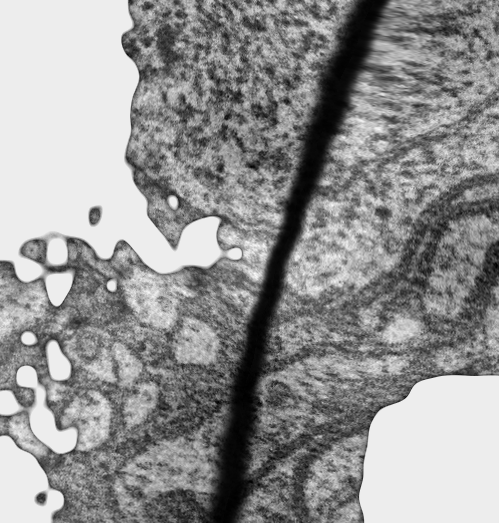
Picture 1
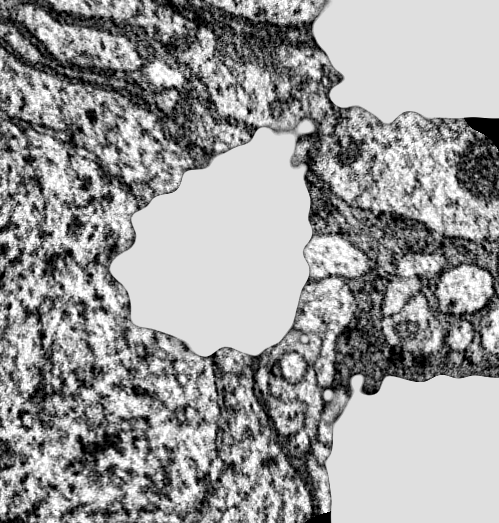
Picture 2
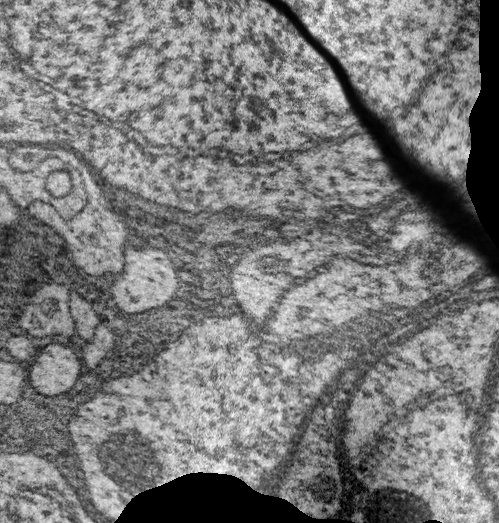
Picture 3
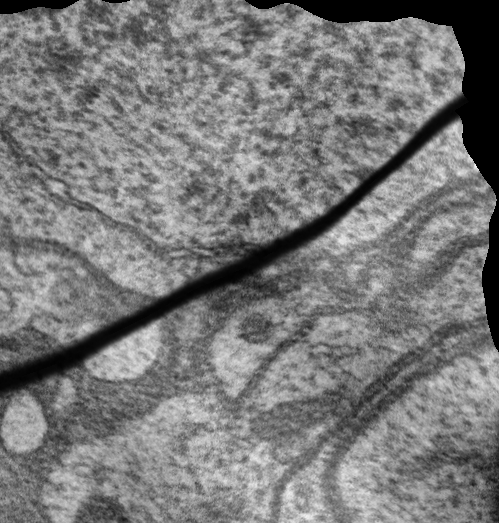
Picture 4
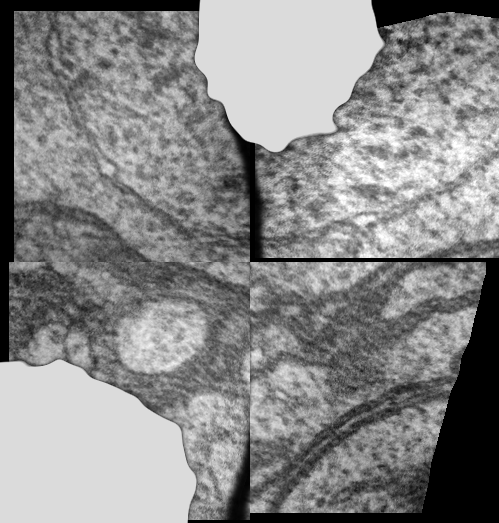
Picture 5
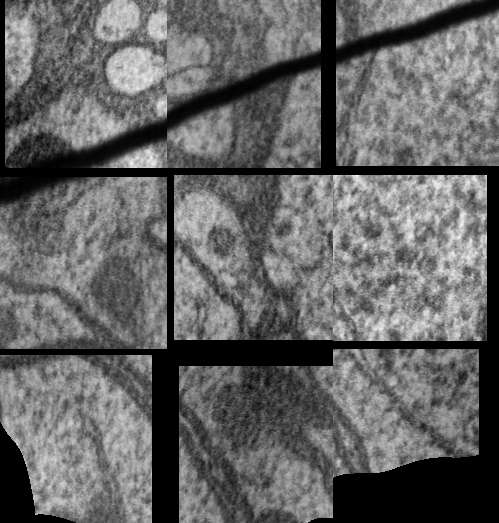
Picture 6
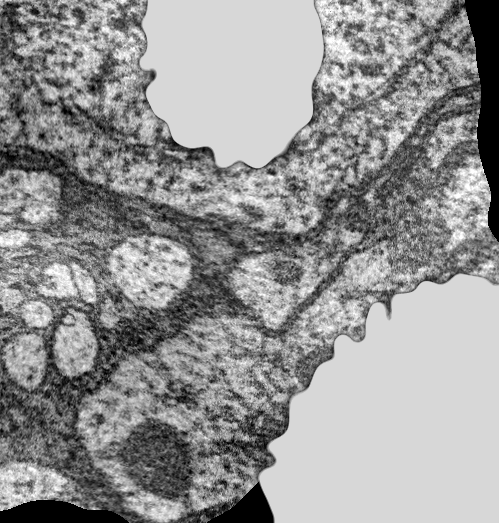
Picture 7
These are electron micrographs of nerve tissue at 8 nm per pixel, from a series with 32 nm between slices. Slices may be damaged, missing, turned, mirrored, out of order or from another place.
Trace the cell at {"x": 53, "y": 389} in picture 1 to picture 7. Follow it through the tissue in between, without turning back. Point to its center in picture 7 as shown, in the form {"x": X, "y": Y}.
{"x": 36, "y": 314}

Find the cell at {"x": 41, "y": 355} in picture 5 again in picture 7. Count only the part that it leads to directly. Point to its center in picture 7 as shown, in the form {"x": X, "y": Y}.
{"x": 59, "y": 286}

